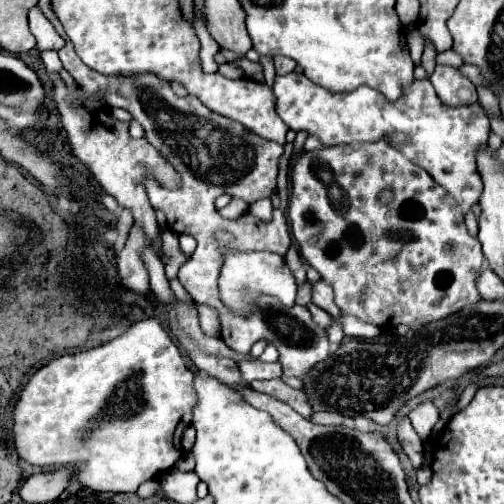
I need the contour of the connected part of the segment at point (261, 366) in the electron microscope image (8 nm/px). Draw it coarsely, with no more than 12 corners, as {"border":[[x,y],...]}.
{"border":[[262,360],[236,362],[242,380],[270,380],[282,376],[280,362]]}

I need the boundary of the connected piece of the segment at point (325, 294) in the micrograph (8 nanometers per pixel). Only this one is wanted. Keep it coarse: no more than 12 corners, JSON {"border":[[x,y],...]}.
{"border":[[324,280],[312,282],[312,302],[332,318],[340,316],[332,286]]}

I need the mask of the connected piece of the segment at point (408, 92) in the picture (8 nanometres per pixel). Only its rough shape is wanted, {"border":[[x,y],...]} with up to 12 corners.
{"border":[[276,76],[278,116],[326,146],[374,142],[478,202],[490,122],[448,108],[428,78],[392,102]]}

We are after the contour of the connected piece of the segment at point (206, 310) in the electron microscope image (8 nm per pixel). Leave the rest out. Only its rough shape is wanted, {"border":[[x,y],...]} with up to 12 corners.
{"border":[[196,304],[200,328],[210,336],[220,334],[218,312]]}

